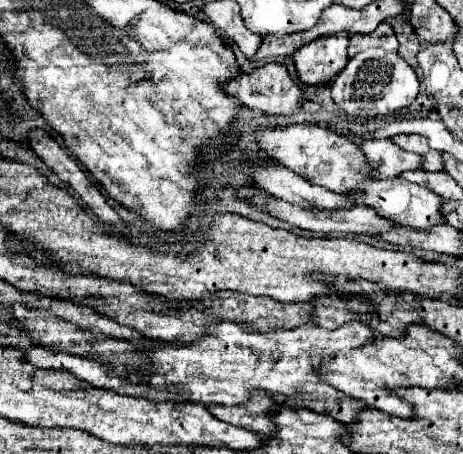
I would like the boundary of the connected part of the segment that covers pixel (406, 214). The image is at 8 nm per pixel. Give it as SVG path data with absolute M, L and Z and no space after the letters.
M403 177L395 179L373 179L369 185L361 185L357 193L349 193L349 199L355 205L369 205L375 209L375 213L381 213L381 217L389 217L389 221L397 221L397 225L415 227L415 229L429 229L433 225L443 225L445 215L441 213L441 197L437 197L433 191L409 183Z

